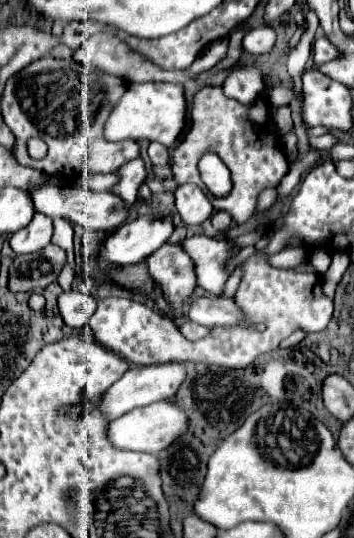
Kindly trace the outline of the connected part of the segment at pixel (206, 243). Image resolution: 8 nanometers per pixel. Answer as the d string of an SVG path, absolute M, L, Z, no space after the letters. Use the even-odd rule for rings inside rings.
M207 235L187 237L179 245L185 249L185 253L191 257L191 261L195 265L197 285L213 295L221 295L223 285L229 277L227 271L223 269L225 257L229 257L237 249L231 249L225 239L217 241Z

